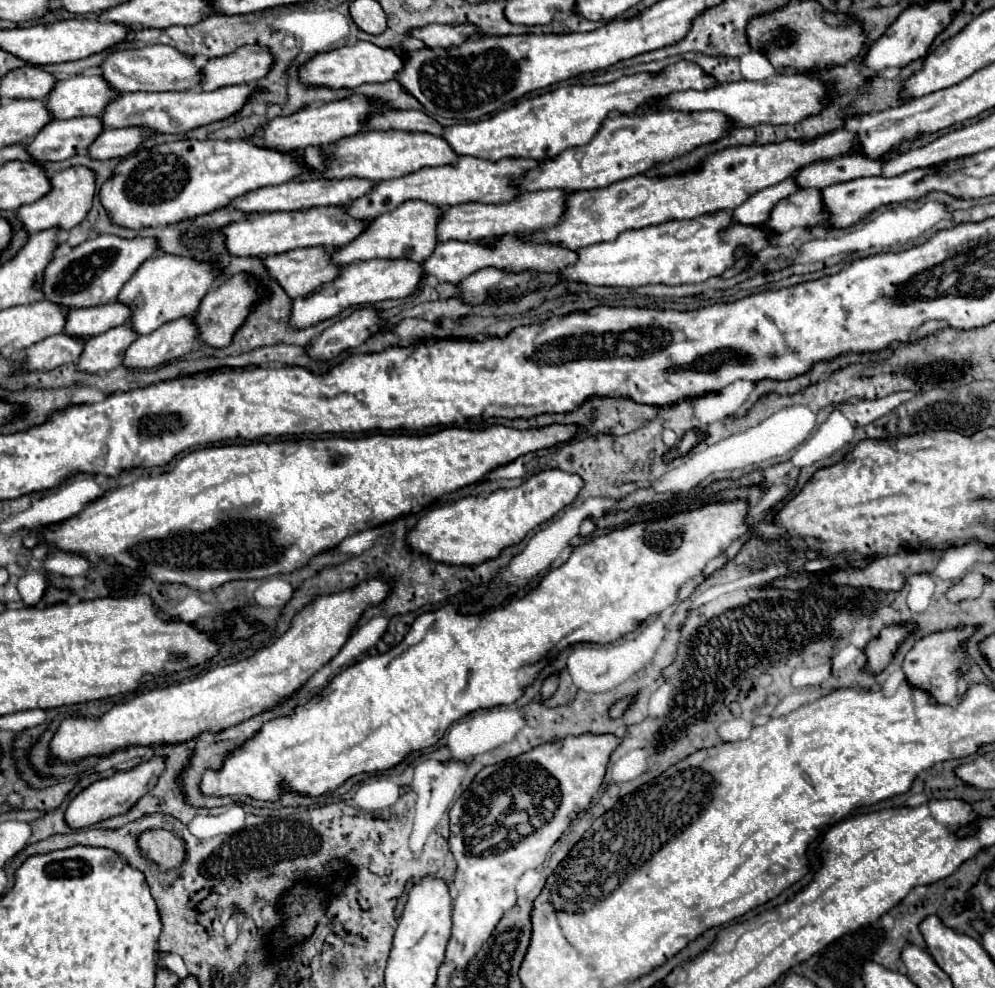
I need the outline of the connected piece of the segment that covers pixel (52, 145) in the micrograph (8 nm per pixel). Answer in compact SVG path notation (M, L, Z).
M100 117L52 119L34 139L28 141L28 153L40 161L64 161L72 155L88 151L92 139L100 135Z

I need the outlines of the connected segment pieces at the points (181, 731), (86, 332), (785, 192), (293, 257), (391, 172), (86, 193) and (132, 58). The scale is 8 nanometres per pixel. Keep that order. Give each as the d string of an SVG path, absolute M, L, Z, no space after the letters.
M376 577L350 591L322 595L292 619L290 629L274 645L256 651L250 659L214 667L188 683L146 691L128 703L112 707L100 719L64 719L50 743L54 761L70 763L86 755L110 755L132 745L156 747L184 743L204 731L222 731L270 709L324 667L348 641L362 611L368 605L384 601L388 591L388 583Z
M112 301L104 303L104 307L80 307L80 311L70 311L64 331L72 337L90 339L112 327L128 323L128 319L132 319L132 311L128 311L124 303Z
M794 177L774 185L774 187L768 187L768 189L762 189L758 193L754 193L746 203L742 203L740 207L736 207L732 211L732 217L734 221L740 221L740 223L746 223L746 225L758 225L758 223L764 223L764 219L768 219L768 213L770 209L784 197L796 193L798 187L794 185Z
M306 247L294 249L280 255L264 257L264 265L270 277L276 279L292 299L308 297L316 287L330 283L340 275L340 267L328 263L330 247Z
M360 131L354 137L340 139L338 143L324 149L328 155L328 165L322 175L316 173L304 173L302 179L308 177L364 177L370 181L384 181L394 179L400 175L408 175L408 171L420 171L420 167L440 167L444 163L456 163L460 159L452 147L448 147L448 141L436 135L420 133L412 135L412 131Z
M82 165L68 167L52 177L52 191L48 195L38 199L36 203L18 209L18 219L24 223L28 233L38 233L50 227L62 227L64 231L70 231L88 215L88 211L92 209L94 195L96 195L96 171Z
M152 45L144 49L124 49L112 53L102 63L104 79L118 91L188 91L200 89L204 75L200 75L200 67L194 65L194 59L170 45Z

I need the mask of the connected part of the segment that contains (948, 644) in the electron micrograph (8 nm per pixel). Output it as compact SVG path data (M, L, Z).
M964 627L964 629L954 629L954 631L932 633L916 641L916 645L904 657L904 675L906 675L908 685L920 687L920 691L928 691L934 703L940 703L940 705L946 705L954 697L958 697L956 695L956 681L960 675L958 671L960 671L960 665L966 661L966 653L960 645L962 641L970 637L970 633L972 629Z

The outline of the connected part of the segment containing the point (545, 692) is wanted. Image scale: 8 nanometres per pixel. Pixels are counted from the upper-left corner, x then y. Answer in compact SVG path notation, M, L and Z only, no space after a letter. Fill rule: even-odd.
M552 674L544 680L541 688L543 701L549 699L555 693L557 689L557 679L558 679L558 675Z

